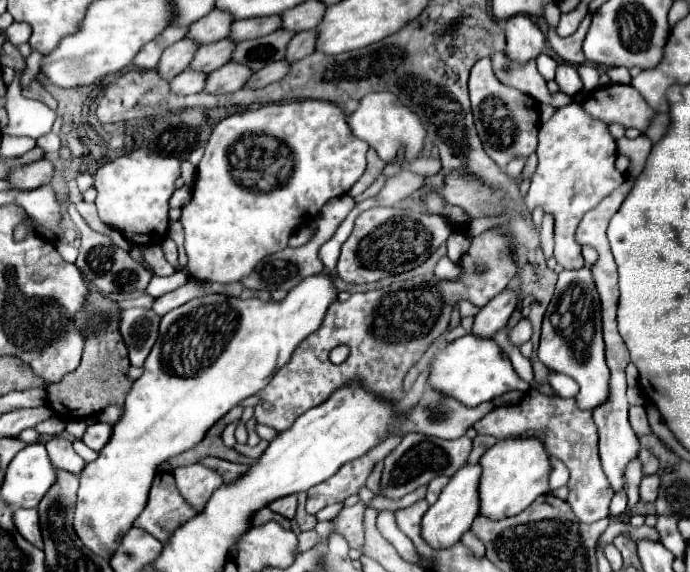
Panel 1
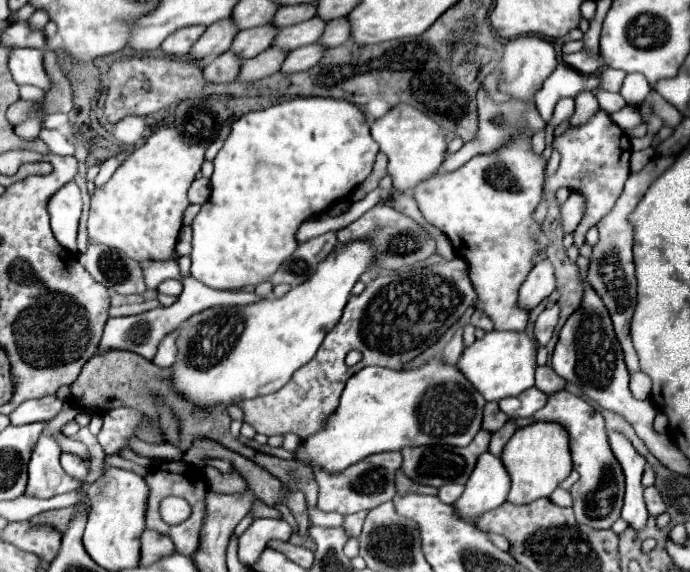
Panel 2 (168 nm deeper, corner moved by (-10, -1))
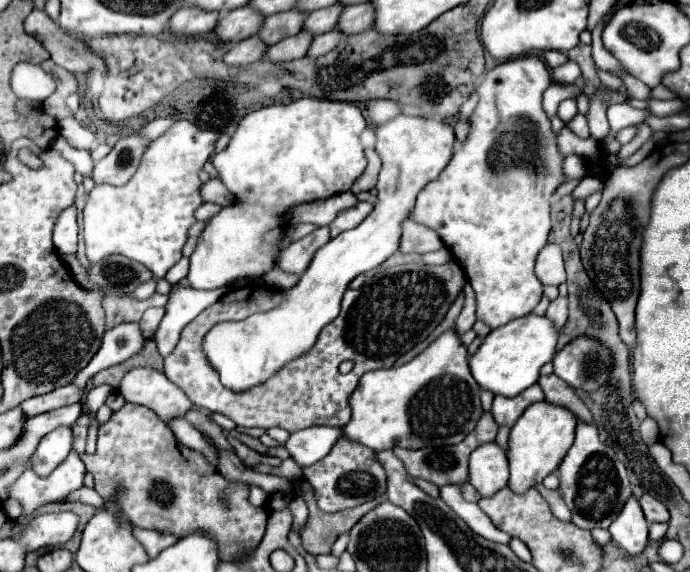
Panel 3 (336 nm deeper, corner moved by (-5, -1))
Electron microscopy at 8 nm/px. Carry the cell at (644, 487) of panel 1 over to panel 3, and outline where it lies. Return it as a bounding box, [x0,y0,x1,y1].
[639,494,669,522]

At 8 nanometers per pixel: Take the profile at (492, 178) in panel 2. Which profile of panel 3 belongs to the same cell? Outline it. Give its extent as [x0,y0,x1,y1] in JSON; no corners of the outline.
[411,56,565,328]

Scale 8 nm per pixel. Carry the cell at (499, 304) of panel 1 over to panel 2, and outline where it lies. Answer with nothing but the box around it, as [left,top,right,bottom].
[518,260,556,310]

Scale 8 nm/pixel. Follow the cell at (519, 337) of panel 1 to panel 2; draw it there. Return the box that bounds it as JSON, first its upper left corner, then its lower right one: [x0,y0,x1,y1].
[534,304,558,346]

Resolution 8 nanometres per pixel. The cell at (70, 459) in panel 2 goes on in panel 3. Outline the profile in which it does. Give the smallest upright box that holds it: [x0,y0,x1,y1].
[9,450,85,516]

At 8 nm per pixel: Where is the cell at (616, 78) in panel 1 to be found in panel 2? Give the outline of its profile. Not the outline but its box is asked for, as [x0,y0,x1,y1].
[600,68,626,92]

